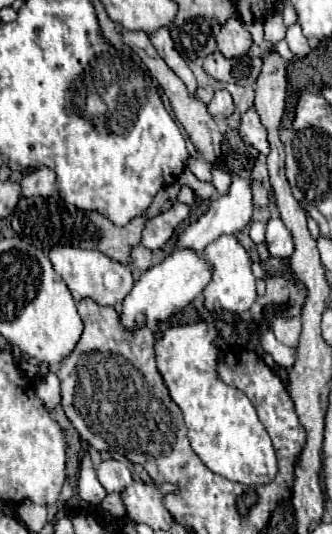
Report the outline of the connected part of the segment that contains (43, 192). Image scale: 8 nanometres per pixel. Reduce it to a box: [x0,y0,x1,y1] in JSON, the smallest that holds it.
[22,167,56,197]

